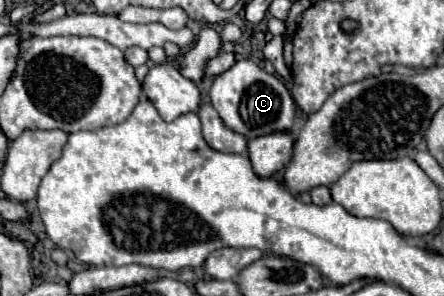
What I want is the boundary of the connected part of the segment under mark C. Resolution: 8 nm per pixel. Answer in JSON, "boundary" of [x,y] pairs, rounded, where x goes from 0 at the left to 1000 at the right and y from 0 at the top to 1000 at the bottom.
{"boundary":[[[536,199],[514,240],[495,247],[473,294],[477,361],[495,382],[509,429],[554,456],[559,470],[604,456],[617,443],[653,443],[662,416],[662,334],[640,280],[586,233],[563,199]]]}

